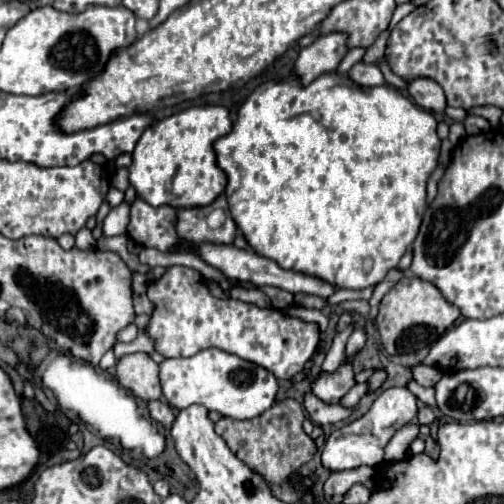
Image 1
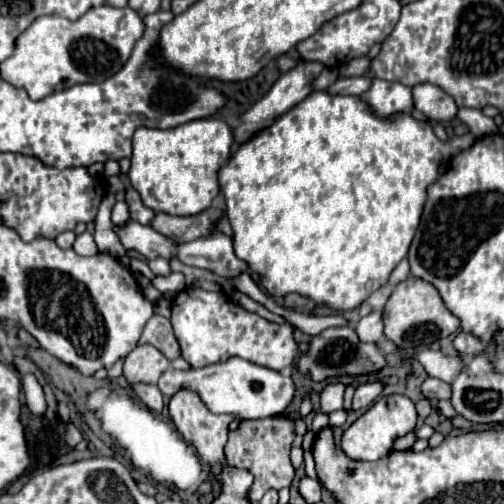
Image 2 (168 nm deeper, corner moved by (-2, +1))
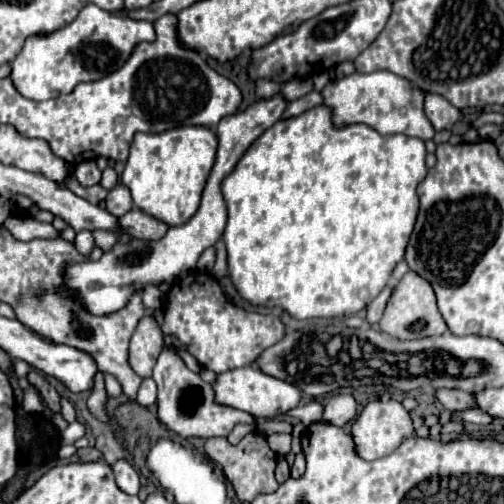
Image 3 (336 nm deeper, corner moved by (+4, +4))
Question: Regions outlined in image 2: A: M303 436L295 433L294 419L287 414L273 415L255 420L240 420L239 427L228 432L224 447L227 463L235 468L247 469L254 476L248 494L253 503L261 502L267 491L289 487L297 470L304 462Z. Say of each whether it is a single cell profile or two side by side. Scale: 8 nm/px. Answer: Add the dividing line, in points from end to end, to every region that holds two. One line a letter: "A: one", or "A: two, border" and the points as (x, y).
A: two, border (296, 434), (292, 439), (288, 454), (290, 464), (296, 469)

